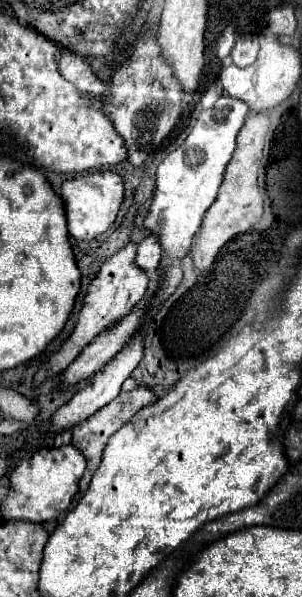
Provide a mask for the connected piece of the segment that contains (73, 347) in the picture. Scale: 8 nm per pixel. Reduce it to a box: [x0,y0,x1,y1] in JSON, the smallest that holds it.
[41,243,149,375]

